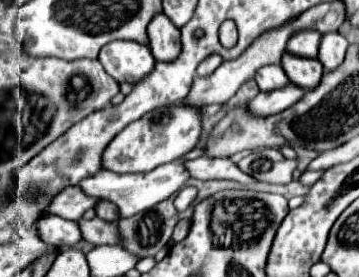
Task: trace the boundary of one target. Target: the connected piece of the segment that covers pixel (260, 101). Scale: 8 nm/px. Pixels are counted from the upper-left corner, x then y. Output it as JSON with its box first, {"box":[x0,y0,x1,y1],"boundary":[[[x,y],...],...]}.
{"box":[249,82,307,116],"boundary":[[[289,82],[289,86],[283,86],[281,90],[271,90],[271,92],[259,92],[253,102],[249,104],[251,114],[255,116],[271,116],[271,114],[279,114],[281,110],[293,106],[297,100],[303,98],[307,90],[299,88],[295,84]]]}

